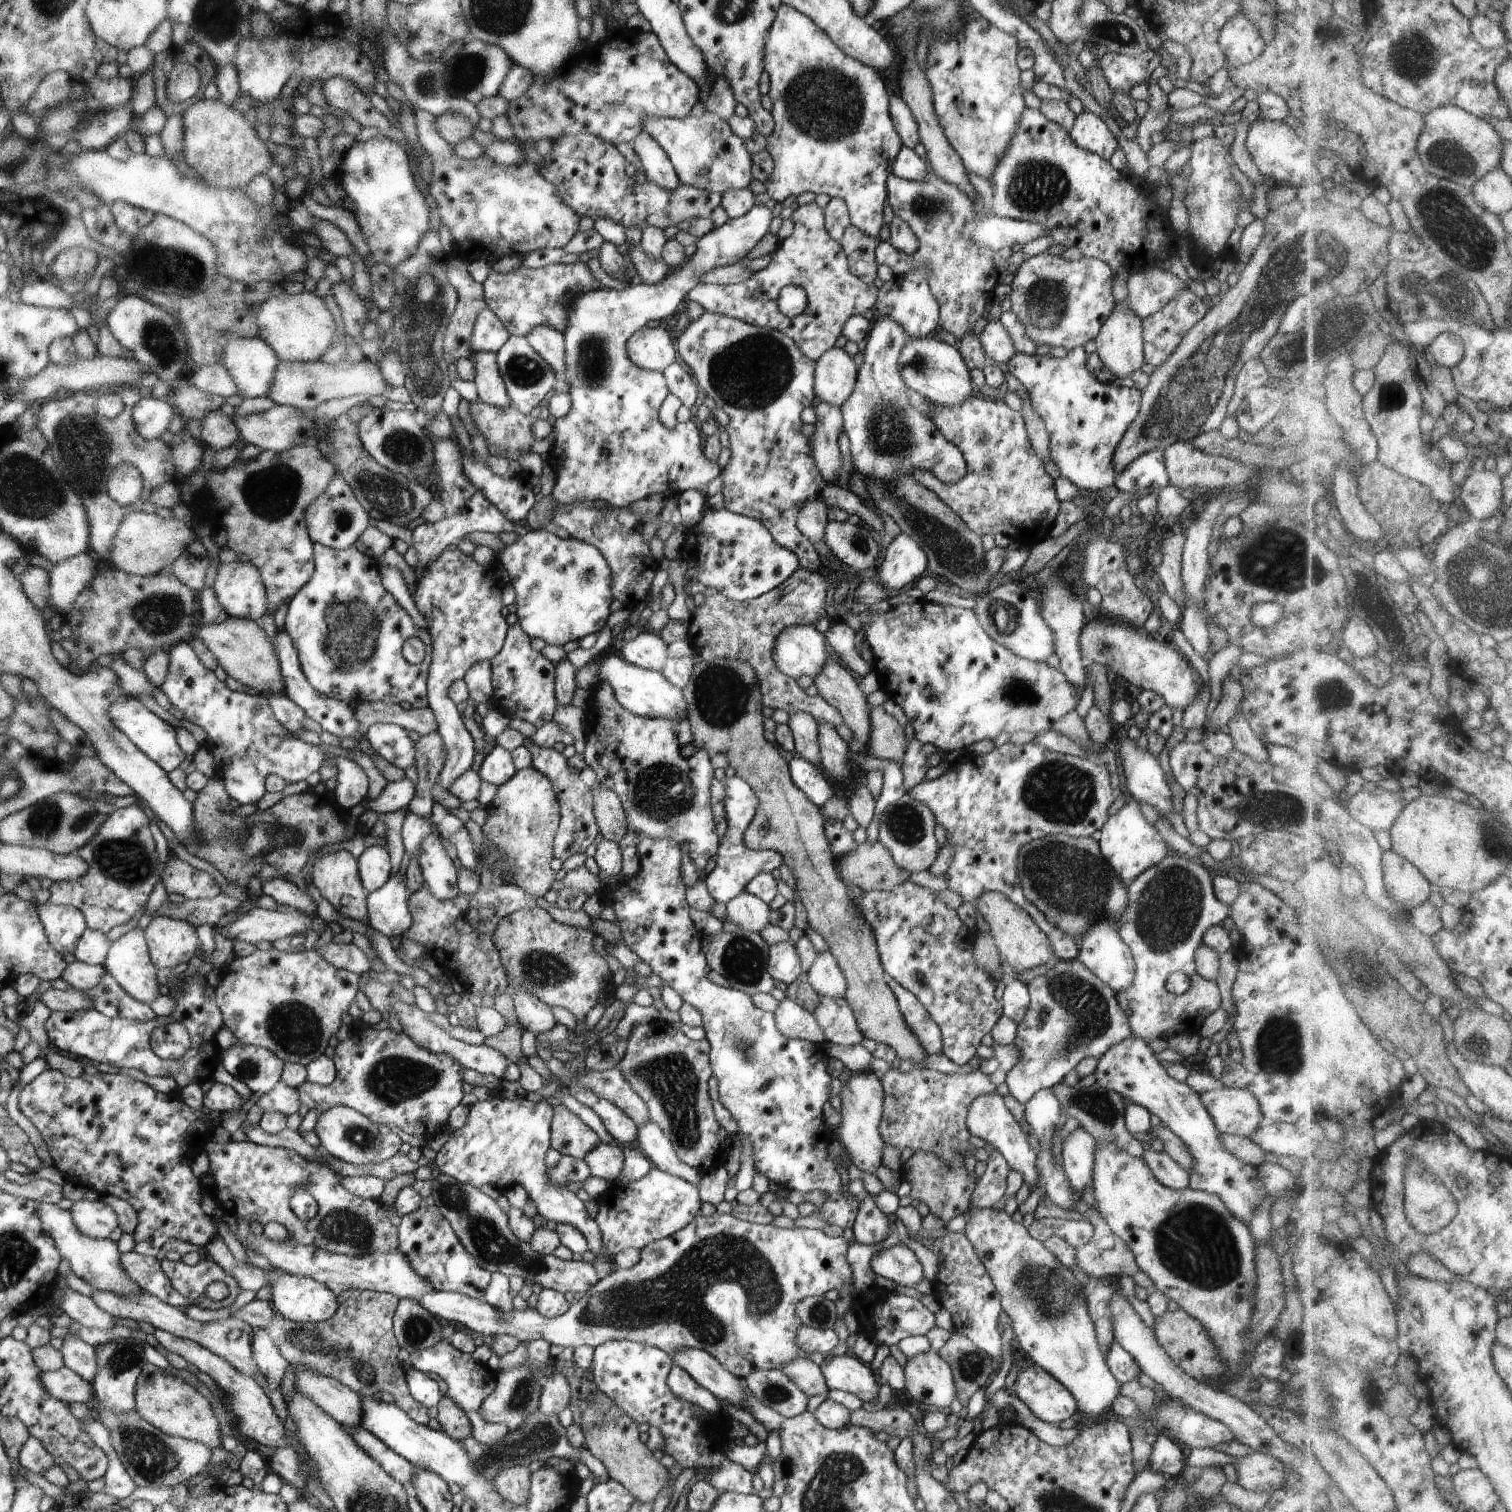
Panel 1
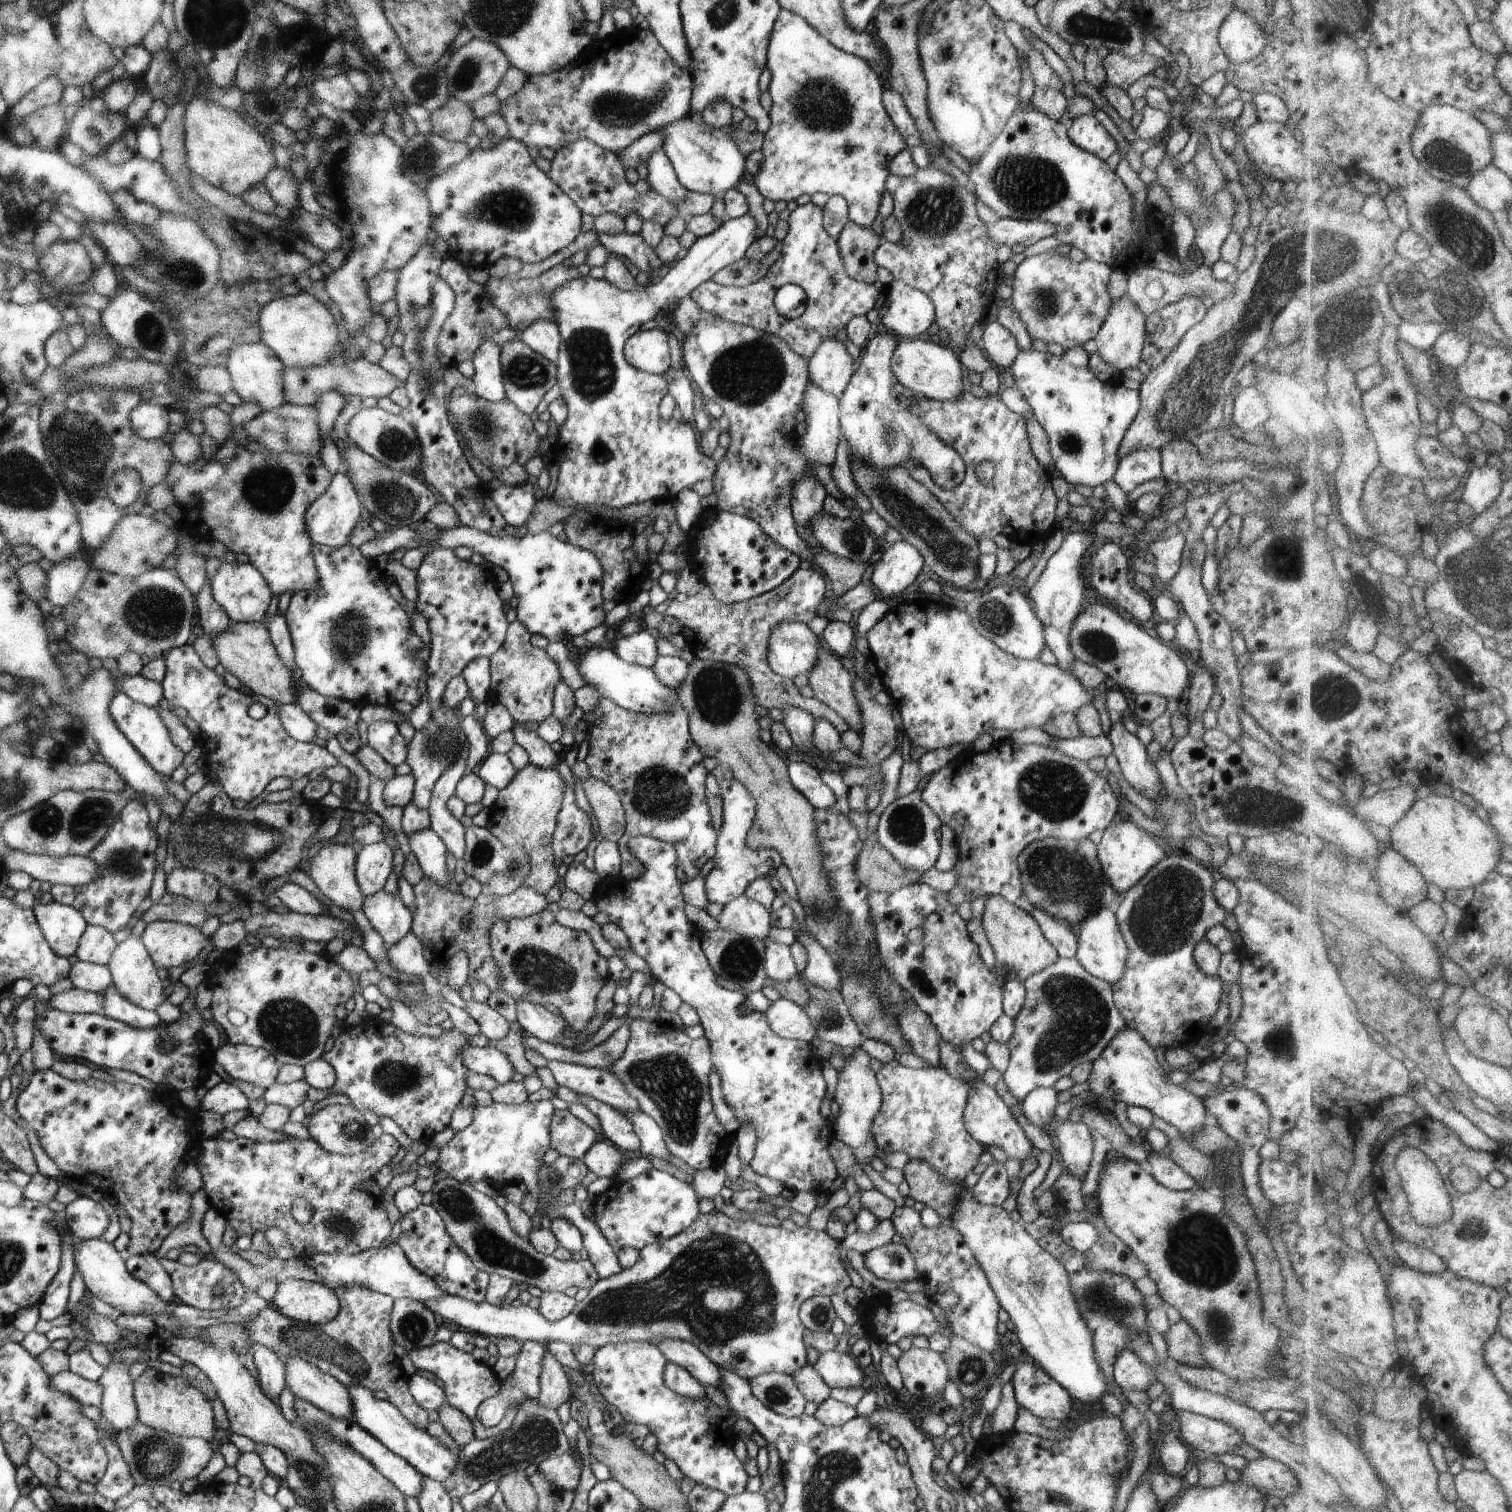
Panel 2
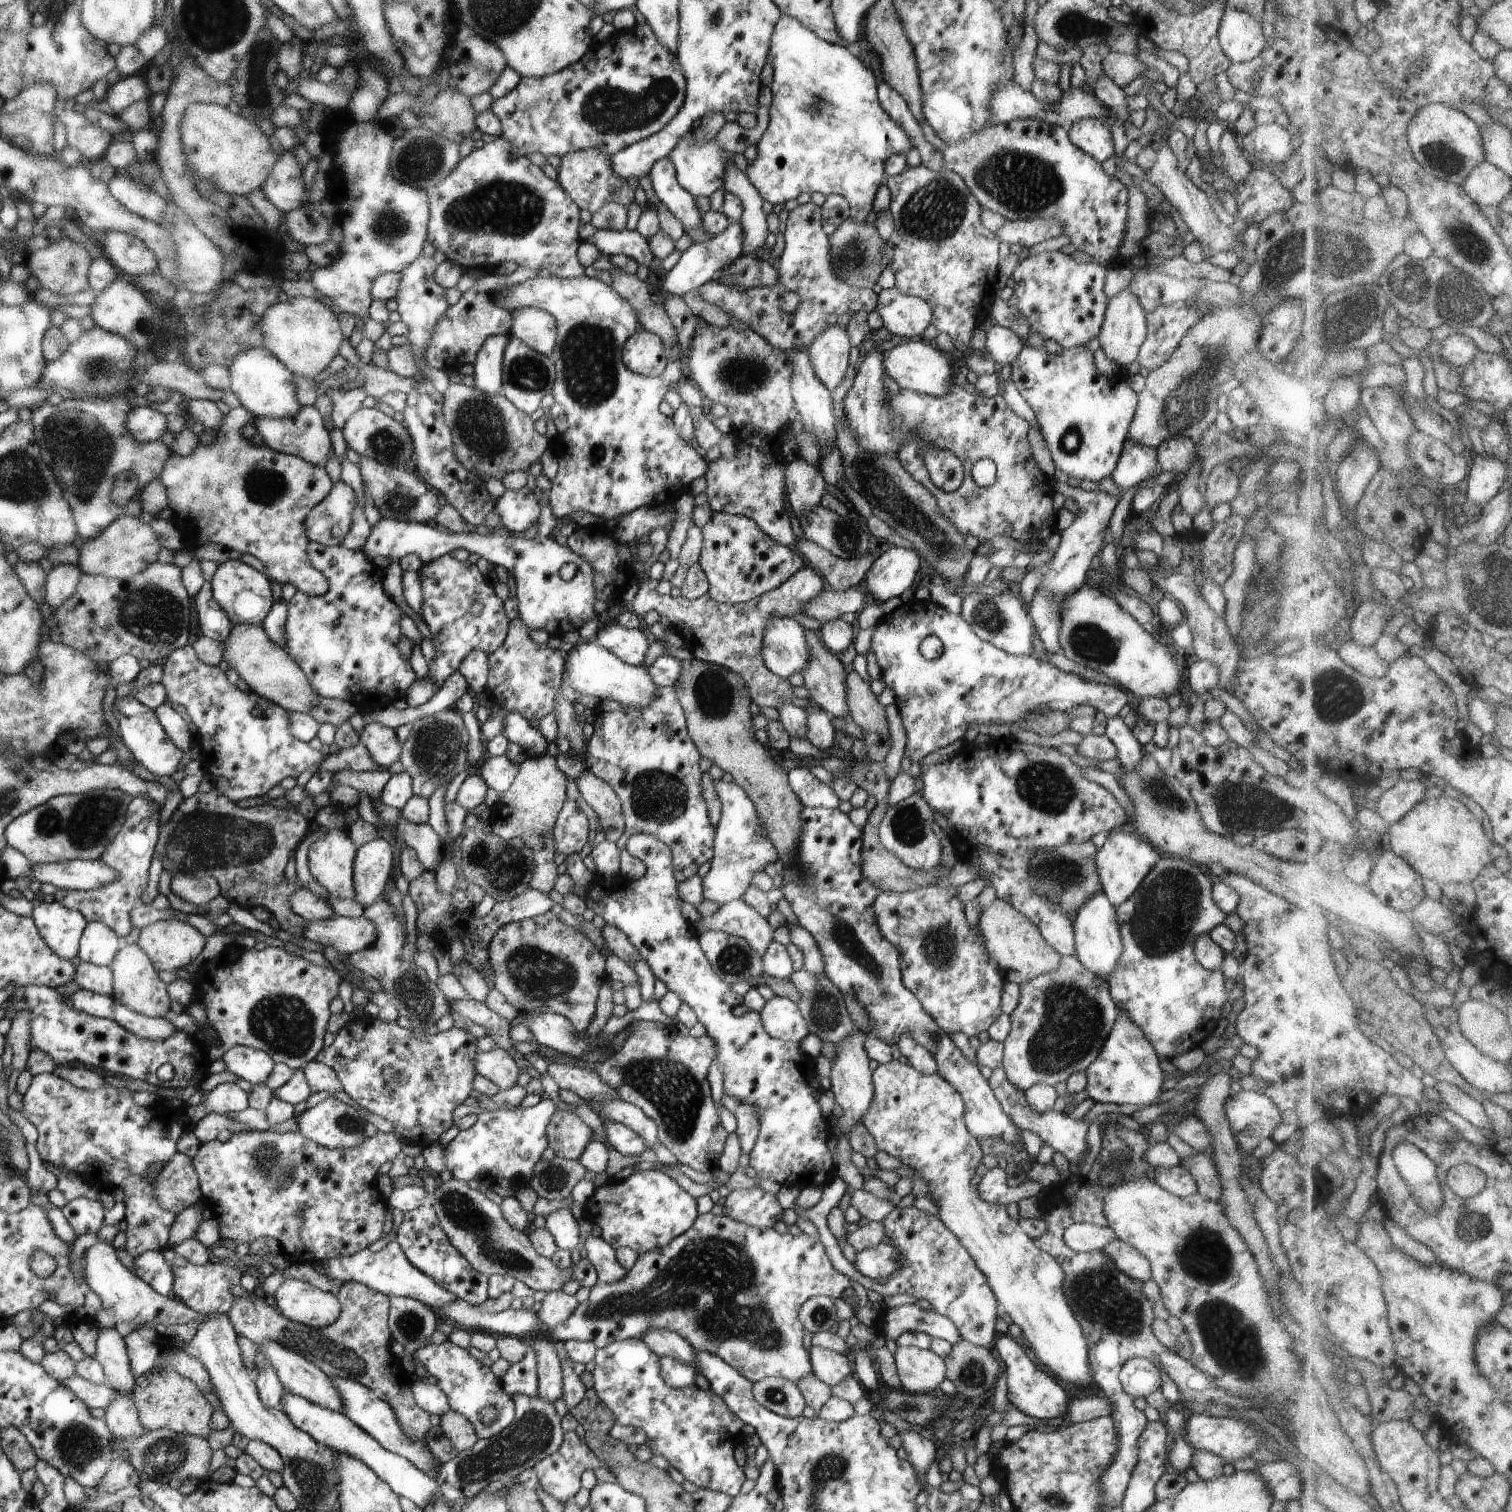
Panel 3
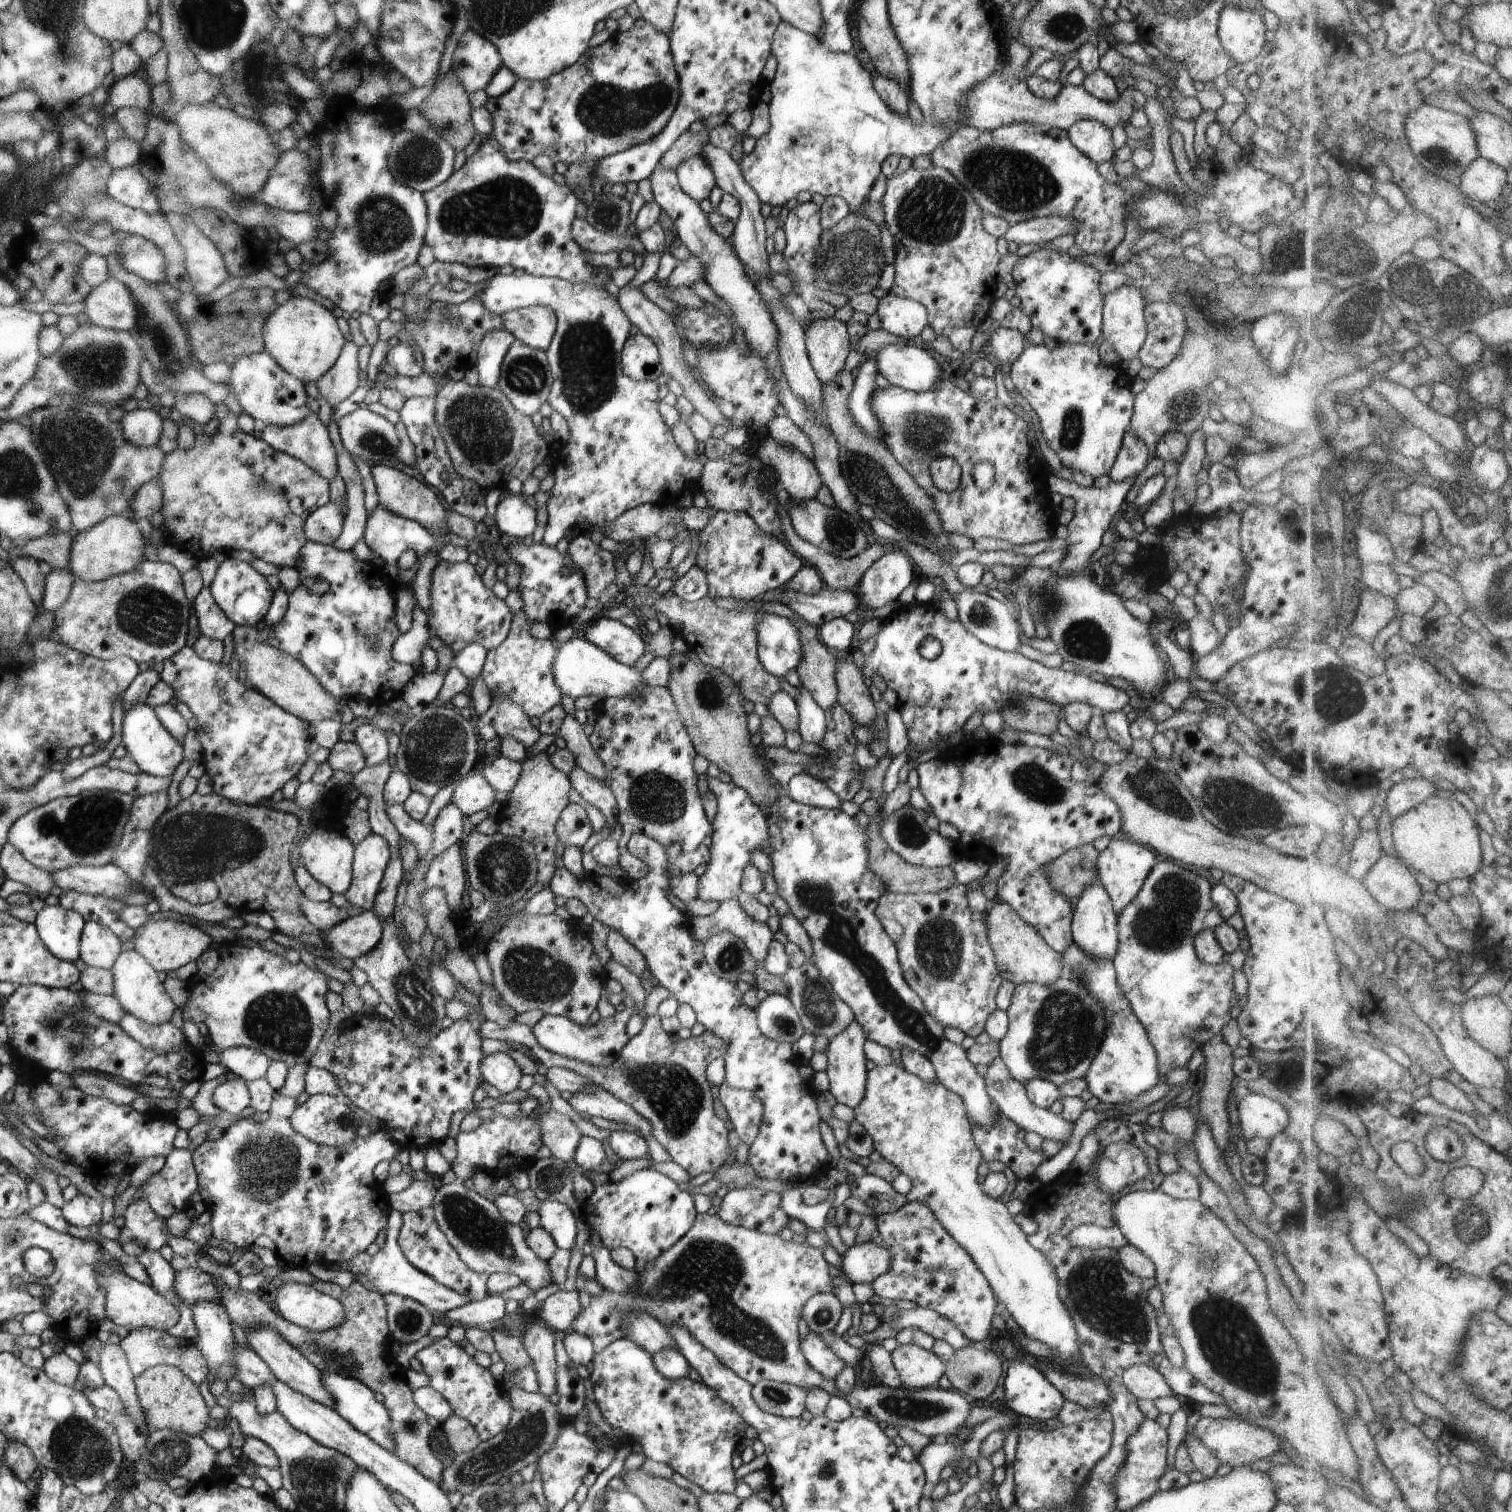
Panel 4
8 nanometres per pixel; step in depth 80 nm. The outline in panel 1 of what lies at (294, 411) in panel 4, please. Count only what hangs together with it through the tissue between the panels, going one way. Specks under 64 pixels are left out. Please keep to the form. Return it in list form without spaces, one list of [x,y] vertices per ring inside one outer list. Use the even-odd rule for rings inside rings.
[[[259,336],[232,340],[224,347],[221,363],[228,369],[244,399],[268,397],[280,358]]]

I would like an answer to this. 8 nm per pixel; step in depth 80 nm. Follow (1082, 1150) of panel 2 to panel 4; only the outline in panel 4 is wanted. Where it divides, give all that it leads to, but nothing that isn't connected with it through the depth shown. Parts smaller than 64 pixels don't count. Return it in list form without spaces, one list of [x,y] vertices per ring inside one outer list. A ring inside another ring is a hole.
[[[998,1056],[987,1066],[987,1073],[983,1076],[987,1091],[999,1112],[1007,1116],[1012,1122],[1021,1126],[1026,1132],[1036,1132],[1044,1139],[1054,1139],[1066,1144],[1074,1130],[1074,1123],[1066,1121],[1062,1115],[1054,1114],[1050,1109],[1036,1106],[1025,1092],[1025,1085],[1016,1080],[1007,1069],[1004,1061]]]

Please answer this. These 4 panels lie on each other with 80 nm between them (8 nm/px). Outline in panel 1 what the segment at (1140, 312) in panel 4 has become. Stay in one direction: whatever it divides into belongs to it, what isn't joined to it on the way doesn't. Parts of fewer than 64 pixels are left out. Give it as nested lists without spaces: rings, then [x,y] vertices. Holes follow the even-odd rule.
[[[1126,301],[1116,303],[1111,315],[1102,323],[1102,328],[1094,342],[1096,342],[1096,354],[1104,366],[1107,366],[1107,369],[1117,377],[1130,376],[1145,362],[1142,318],[1133,311]]]

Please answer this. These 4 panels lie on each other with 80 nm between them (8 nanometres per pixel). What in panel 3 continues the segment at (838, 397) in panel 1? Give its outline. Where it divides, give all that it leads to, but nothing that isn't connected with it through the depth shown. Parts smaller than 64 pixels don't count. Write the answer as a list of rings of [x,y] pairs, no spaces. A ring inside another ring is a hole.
[[[837,324],[819,332],[807,348],[813,371],[828,390],[844,380],[850,348],[847,330]]]

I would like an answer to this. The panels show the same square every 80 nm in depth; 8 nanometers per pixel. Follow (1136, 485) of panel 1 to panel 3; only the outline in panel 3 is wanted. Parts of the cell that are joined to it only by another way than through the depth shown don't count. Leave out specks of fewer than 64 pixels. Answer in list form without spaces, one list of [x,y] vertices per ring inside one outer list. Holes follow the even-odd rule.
[[[1126,439],[1116,468],[1110,478],[1125,492],[1153,473],[1157,463],[1157,450]]]

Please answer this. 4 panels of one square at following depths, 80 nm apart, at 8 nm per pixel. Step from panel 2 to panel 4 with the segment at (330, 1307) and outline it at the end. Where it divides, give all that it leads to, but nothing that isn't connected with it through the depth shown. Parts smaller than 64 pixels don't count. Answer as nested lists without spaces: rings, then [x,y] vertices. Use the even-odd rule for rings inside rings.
[[[292,1283],[278,1288],[275,1302],[287,1321],[314,1332],[338,1328],[345,1321],[345,1307],[340,1300],[305,1284]]]

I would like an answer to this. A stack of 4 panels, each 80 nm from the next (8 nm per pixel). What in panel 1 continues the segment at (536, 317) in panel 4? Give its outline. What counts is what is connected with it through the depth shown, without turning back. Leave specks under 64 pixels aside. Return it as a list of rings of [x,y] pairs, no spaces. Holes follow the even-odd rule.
[[[539,326],[526,336],[530,346],[553,366],[558,378],[565,369],[565,340],[563,332],[554,327]]]

